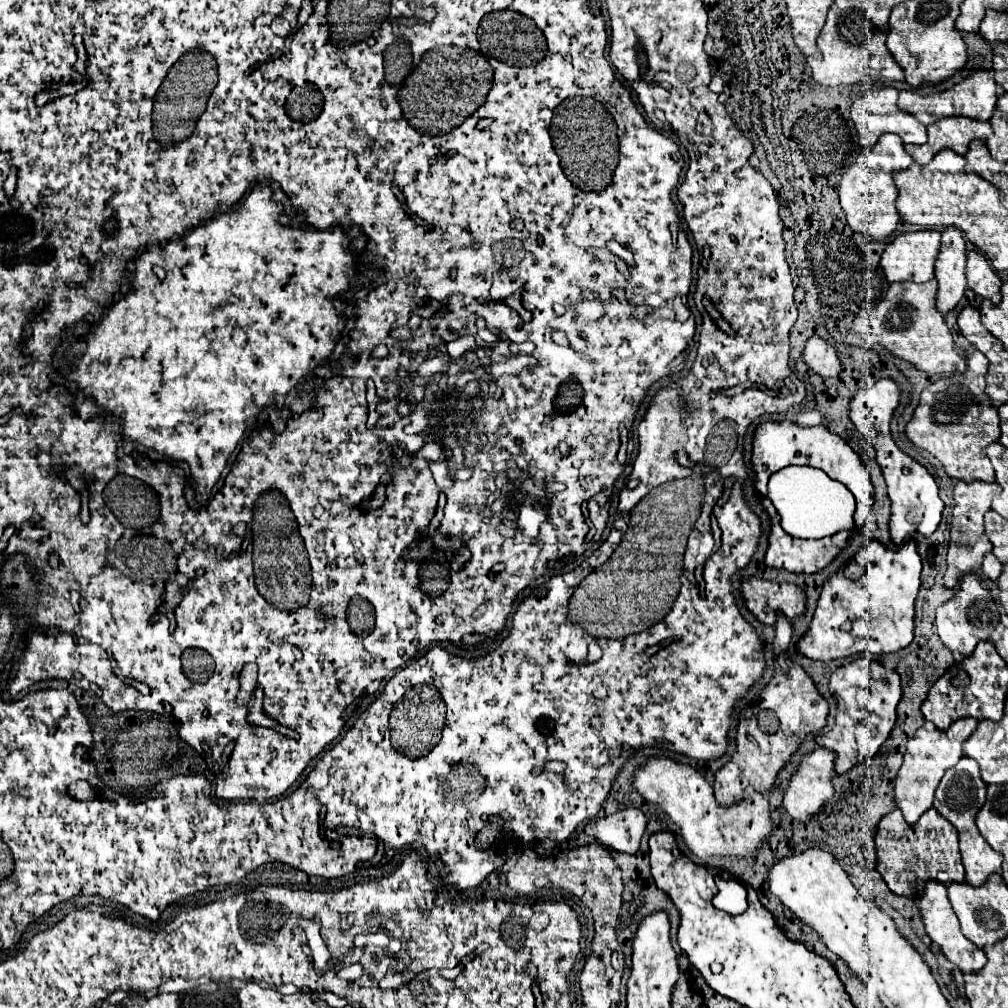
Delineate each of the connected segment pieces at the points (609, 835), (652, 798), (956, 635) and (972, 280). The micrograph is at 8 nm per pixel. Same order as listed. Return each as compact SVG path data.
M626 808L612 816L598 818L586 824L586 834L594 836L600 844L626 854L636 854L640 838L646 830L646 816L638 808Z
M650 758L636 770L634 788L652 804L658 804L682 830L682 838L692 854L708 856L750 856L762 848L772 834L768 800L750 790L748 798L732 808L722 808L714 800L712 786L692 766L678 764L670 758Z
M976 574L964 576L956 596L936 610L936 626L938 626L938 636L940 636L942 644L948 650L958 652L960 656L970 656L978 642L990 640L990 634L994 632L998 622L1000 622L998 606L992 600L990 592L986 588L982 588Z
M970 252L968 254L966 280L968 280L968 288L972 292L976 292L978 296L982 296L982 298L994 300L994 298L1000 296L1002 280L990 268L988 260L982 254L978 254L978 252Z

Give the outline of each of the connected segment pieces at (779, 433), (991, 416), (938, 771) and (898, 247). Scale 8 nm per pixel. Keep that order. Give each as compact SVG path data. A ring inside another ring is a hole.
M764 422L756 428L754 434L754 452L752 452L752 468L756 472L756 488L762 496L766 496L766 484L768 478L786 468L786 466L814 466L826 472L830 478L842 482L854 496L856 496L856 512L854 512L854 524L856 528L866 528L868 516L874 504L874 486L870 480L870 474L866 466L862 464L860 456L836 434L832 434L826 426L812 426L804 428L794 422Z
M964 372L940 378L922 392L920 404L914 410L912 420L906 424L908 440L938 458L950 478L964 482L994 482L994 470L988 456L984 454L984 448L998 440L1000 418L998 410L990 406L984 386L984 374L970 376ZM980 408L984 414L978 414Z
M962 718L952 722L952 726L948 730L938 730L932 726L922 726L918 728L918 732L914 734L914 738L908 740L906 744L906 754L904 754L904 764L896 776L896 804L902 810L904 820L914 826L918 822L918 818L932 808L932 800L934 800L934 792L944 776L944 772L952 766L956 766L956 762L964 756L962 744L970 738L970 734L976 730L978 720L974 718Z
M908 232L886 246L880 264L888 282L928 282L934 278L938 250L940 232Z

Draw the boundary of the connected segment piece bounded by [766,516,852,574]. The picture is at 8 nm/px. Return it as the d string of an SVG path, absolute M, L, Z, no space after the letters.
M770 516L770 518L772 518L772 534L770 534L770 546L766 552L766 564L768 564L768 568L782 568L782 570L788 570L794 574L822 572L848 546L848 540L852 536L850 530L844 530L844 532L836 532L834 536L830 536L828 542L824 542L824 540L802 540L802 538L794 538L794 536L786 534L780 526L778 516Z

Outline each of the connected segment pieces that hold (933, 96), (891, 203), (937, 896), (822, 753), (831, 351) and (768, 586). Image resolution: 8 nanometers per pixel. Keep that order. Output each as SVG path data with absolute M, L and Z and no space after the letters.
M978 70L974 72L970 78L966 78L964 82L956 84L954 88L946 90L946 92L928 92L928 96L910 96L910 92L900 92L898 98L898 108L916 116L922 124L932 124L940 118L948 118L948 116L966 116L966 118L976 118L976 120L990 120L994 108L996 108L998 96L996 96L996 82L992 78L992 72L986 70Z
M882 134L872 150L864 150L858 154L854 164L844 174L838 190L840 206L852 230L858 230L860 234L872 240L884 240L898 228L900 224L900 214L896 210L898 192L892 180L892 172L900 168L908 168L910 166L908 162L914 160L908 156L904 144L900 142L900 138L896 138L896 134Z
M928 882L928 886L924 888L924 894L918 902L918 908L920 908L920 916L922 916L922 922L924 922L924 930L926 934L930 936L930 940L934 944L938 944L940 952L950 960L954 962L962 972L980 972L986 964L986 956L984 952L974 946L968 938L964 938L962 930L960 930L960 922L956 918L956 914L952 912L952 904L948 900L948 892L946 892L946 886L940 884L940 882Z
M816 748L802 758L798 772L792 776L784 792L784 810L800 822L818 814L834 796L834 754L826 748Z
M812 336L806 342L802 358L806 366L822 378L836 378L840 372L840 360L836 356L836 348L818 336Z
M752 578L752 580L746 580L742 584L742 594L746 598L746 606L748 610L766 626L774 626L776 622L776 612L782 612L786 618L798 618L804 614L806 610L806 596L804 592L794 586L794 584L778 584L778 582L770 582L770 580L762 580L762 578Z

